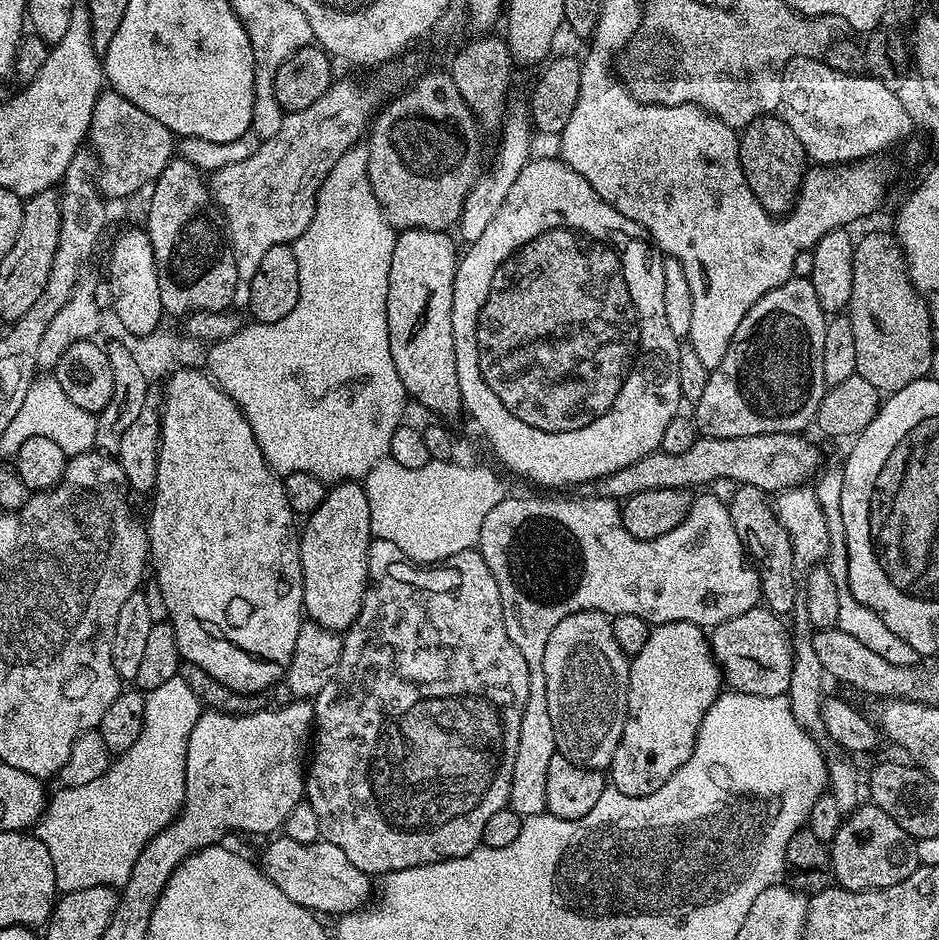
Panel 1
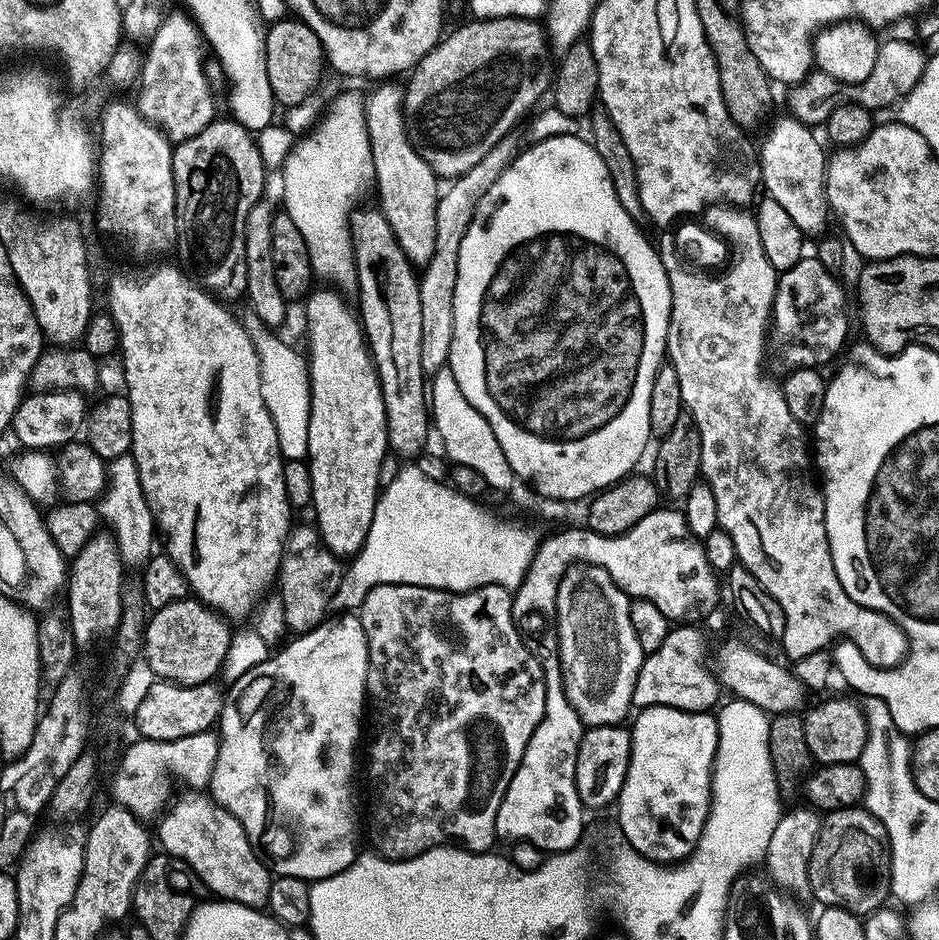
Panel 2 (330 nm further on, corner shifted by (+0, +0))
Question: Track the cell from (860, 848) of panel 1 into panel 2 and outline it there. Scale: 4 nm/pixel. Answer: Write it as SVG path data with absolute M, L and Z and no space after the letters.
M863 806L835 808L827 813L821 819L820 833L814 842L808 877L812 887L811 899L817 900L817 905L850 910L861 918L867 918L877 908L885 907L887 900L884 899L889 899L892 891L892 849L882 822L878 822L878 818L874 818Z

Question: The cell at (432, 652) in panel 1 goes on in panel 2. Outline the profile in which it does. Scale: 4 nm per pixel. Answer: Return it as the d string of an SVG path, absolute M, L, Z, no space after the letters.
M379 584L371 588L360 603L358 615L368 647L366 704L370 709L370 718L372 716L374 721L379 722L378 734L384 740L384 743L374 743L368 750L368 784L372 787L372 817L368 820L368 836L376 847L373 849L386 860L410 860L432 848L445 846L459 846L467 848L469 852L486 852L493 847L492 843L497 843L498 806L502 806L510 778L514 778L522 762L522 754L526 754L530 734L534 734L538 722L542 722L546 706L542 666L538 658L530 654L516 629L512 617L512 598L513 593L509 589L497 584L469 592L443 592L440 588L423 588L413 584Z

